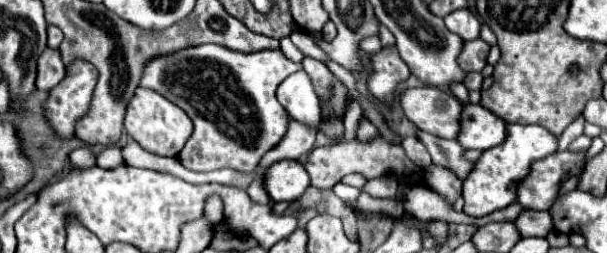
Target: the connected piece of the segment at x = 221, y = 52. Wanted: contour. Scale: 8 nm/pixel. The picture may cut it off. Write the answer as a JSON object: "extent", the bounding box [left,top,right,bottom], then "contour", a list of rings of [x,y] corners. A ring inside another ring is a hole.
{"extent":[140,45,302,173],"contour":[[[196,45],[148,61],[142,71],[140,87],[164,95],[192,119],[194,133],[180,153],[180,159],[186,159],[186,167],[230,167],[242,173],[252,173],[262,155],[284,137],[290,123],[284,107],[276,99],[276,87],[300,69],[302,65],[286,59],[280,49],[244,55],[220,45]]]}

